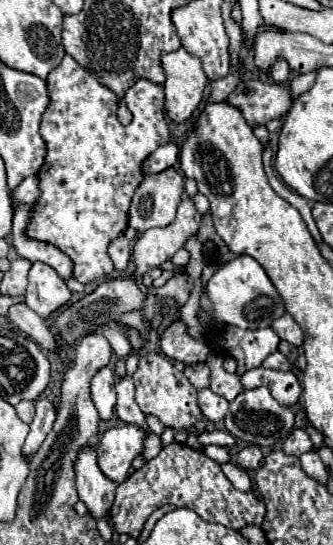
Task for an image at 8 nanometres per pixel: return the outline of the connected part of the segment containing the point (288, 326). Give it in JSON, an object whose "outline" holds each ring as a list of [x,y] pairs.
{"outline":[[[285,313],[283,317],[273,321],[273,331],[279,335],[279,339],[285,339],[295,347],[299,347],[303,343],[303,331],[289,313]]]}

